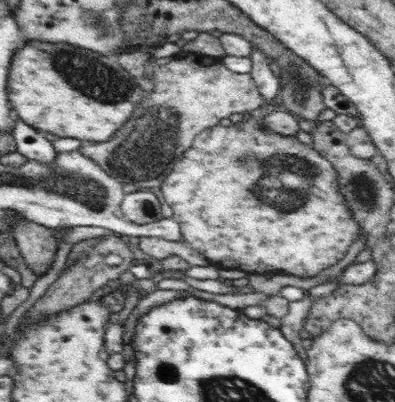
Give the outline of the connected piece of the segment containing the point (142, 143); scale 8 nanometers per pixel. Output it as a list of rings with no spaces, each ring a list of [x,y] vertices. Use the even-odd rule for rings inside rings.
[[[197,53],[177,54],[165,65],[153,69],[153,91],[146,93],[130,118],[106,142],[88,142],[78,148],[84,156],[96,161],[106,173],[138,189],[161,186],[170,174],[176,158],[188,150],[194,138],[204,129],[218,125],[222,118],[265,107],[264,97],[251,73],[236,74],[220,59]]]

